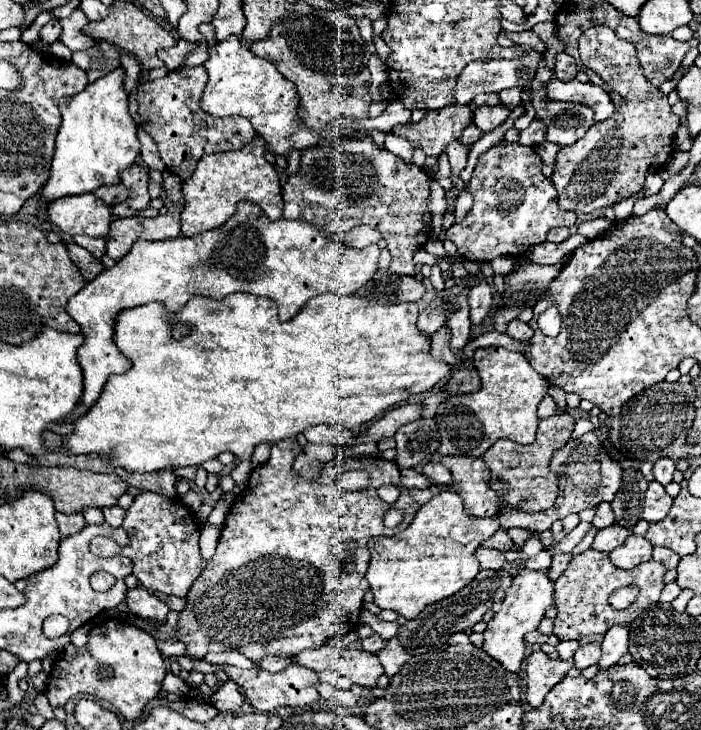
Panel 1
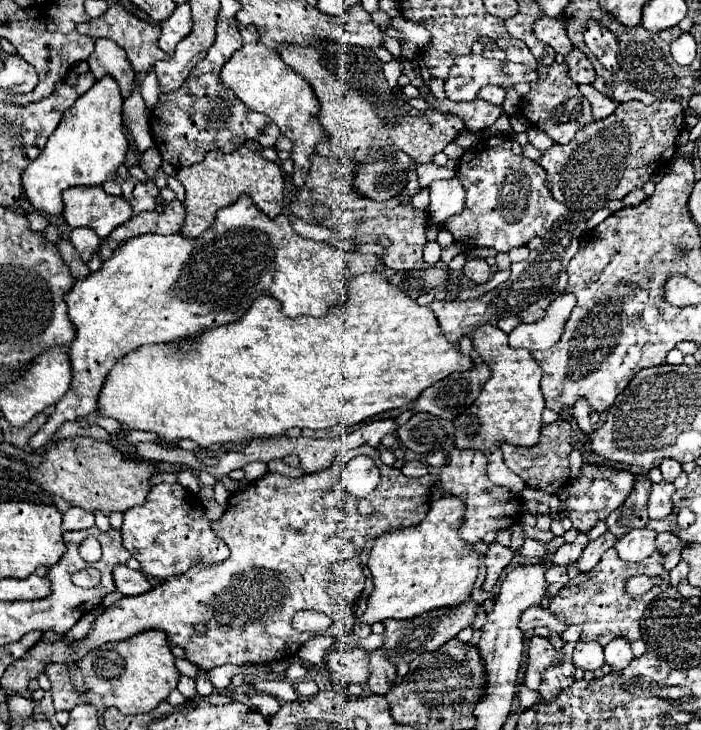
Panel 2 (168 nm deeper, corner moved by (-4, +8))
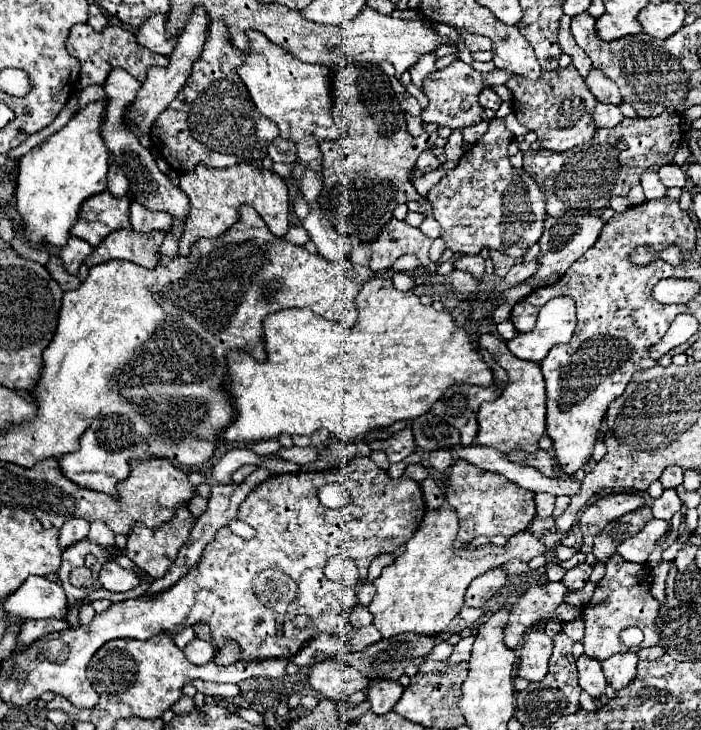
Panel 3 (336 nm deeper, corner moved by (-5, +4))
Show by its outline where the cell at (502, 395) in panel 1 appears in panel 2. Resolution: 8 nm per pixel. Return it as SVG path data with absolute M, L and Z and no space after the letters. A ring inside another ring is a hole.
M483 324L473 334L473 350L483 358L483 362L491 370L491 378L483 384L477 400L459 416L455 416L455 446L471 448L483 452L488 459L487 476L493 484L501 484L509 488L515 496L521 496L525 490L525 482L515 476L504 463L499 444L519 444L533 446L539 440L541 432L541 412L545 408L543 394L539 390L541 368L533 360L529 350L511 348L507 342L507 334L499 330L495 324Z

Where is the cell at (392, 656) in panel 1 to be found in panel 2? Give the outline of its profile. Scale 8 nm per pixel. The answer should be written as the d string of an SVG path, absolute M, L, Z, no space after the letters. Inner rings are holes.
M381 648L371 652L369 670L371 670L371 678L367 682L369 690L373 694L379 694L379 696L389 692L391 686L393 686L393 680L397 676L397 666L393 662L385 660L385 652L381 652Z

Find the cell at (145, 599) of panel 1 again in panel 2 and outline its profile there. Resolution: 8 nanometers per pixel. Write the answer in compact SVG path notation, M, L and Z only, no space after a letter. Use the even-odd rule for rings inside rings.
M115 566L113 576L115 576L115 586L123 596L139 596L153 588L141 572L135 572L127 566Z

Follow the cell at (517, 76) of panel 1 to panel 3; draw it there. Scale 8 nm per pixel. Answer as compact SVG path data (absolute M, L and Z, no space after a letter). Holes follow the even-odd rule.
M454 60L442 70L432 72L422 82L422 92L428 98L426 108L422 110L422 122L448 126L450 130L462 130L470 124L478 124L478 120L484 120L484 110L478 104L478 94L484 88L490 88L494 84L504 84L512 74L506 70L496 68L494 72L476 72L470 64L464 64L462 60Z

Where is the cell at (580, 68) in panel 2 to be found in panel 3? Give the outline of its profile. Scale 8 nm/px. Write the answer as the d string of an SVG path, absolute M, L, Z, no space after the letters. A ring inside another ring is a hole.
M592 70L588 76L586 76L586 84L590 88L590 92L596 96L598 102L604 102L604 104L616 104L620 106L622 104L622 96L618 92L618 86L608 80L600 70Z

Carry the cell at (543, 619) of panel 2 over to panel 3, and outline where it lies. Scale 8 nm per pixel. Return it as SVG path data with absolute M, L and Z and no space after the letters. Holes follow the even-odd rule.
M548 582L546 586L532 586L516 608L510 610L506 620L504 640L510 650L516 650L528 630L532 630L538 622L548 618L562 618L562 622L576 620L578 608L564 602L566 588L562 582Z

